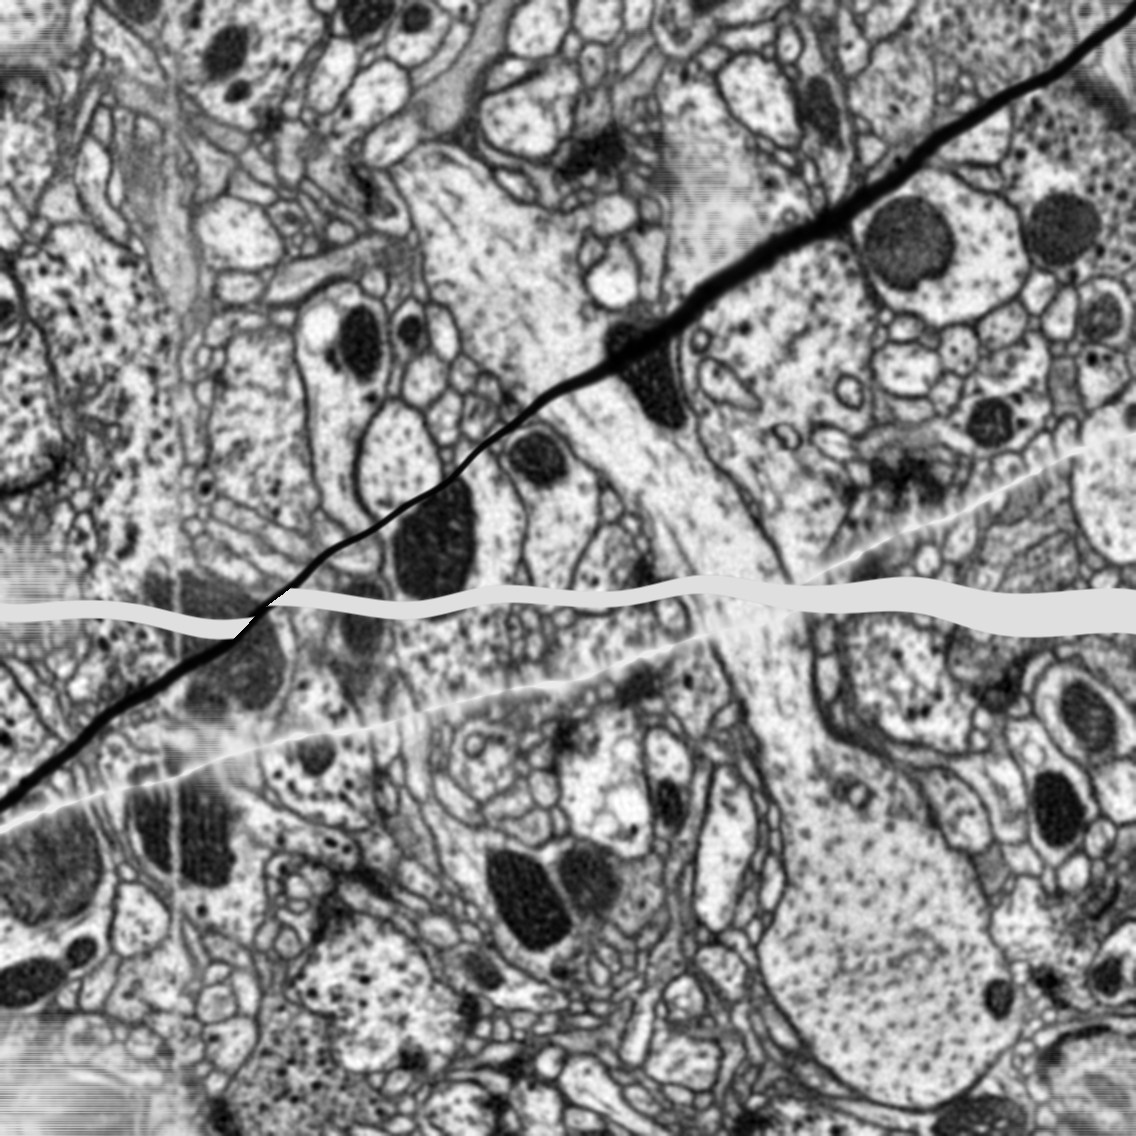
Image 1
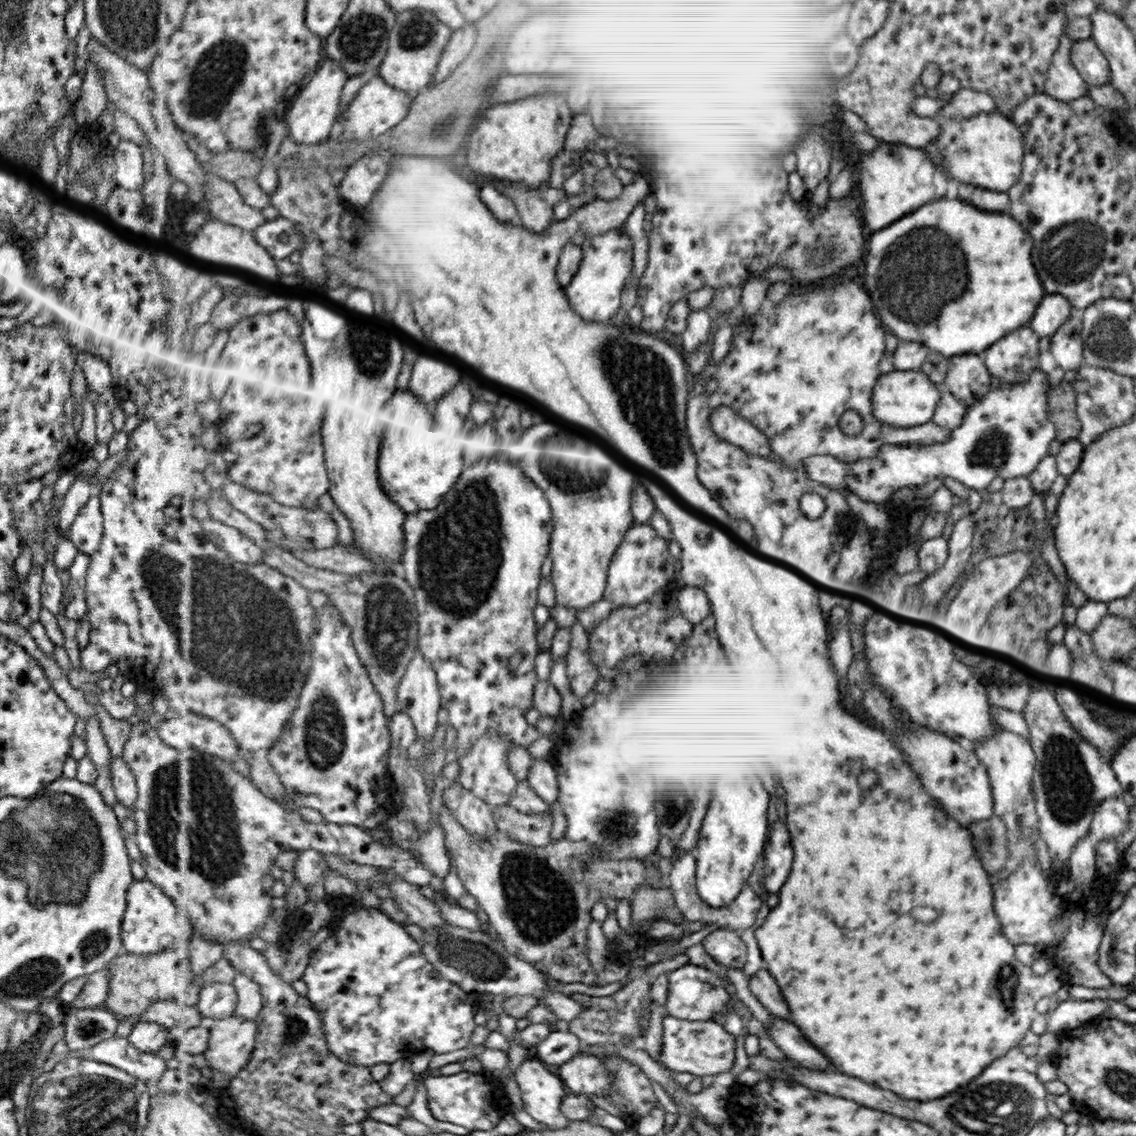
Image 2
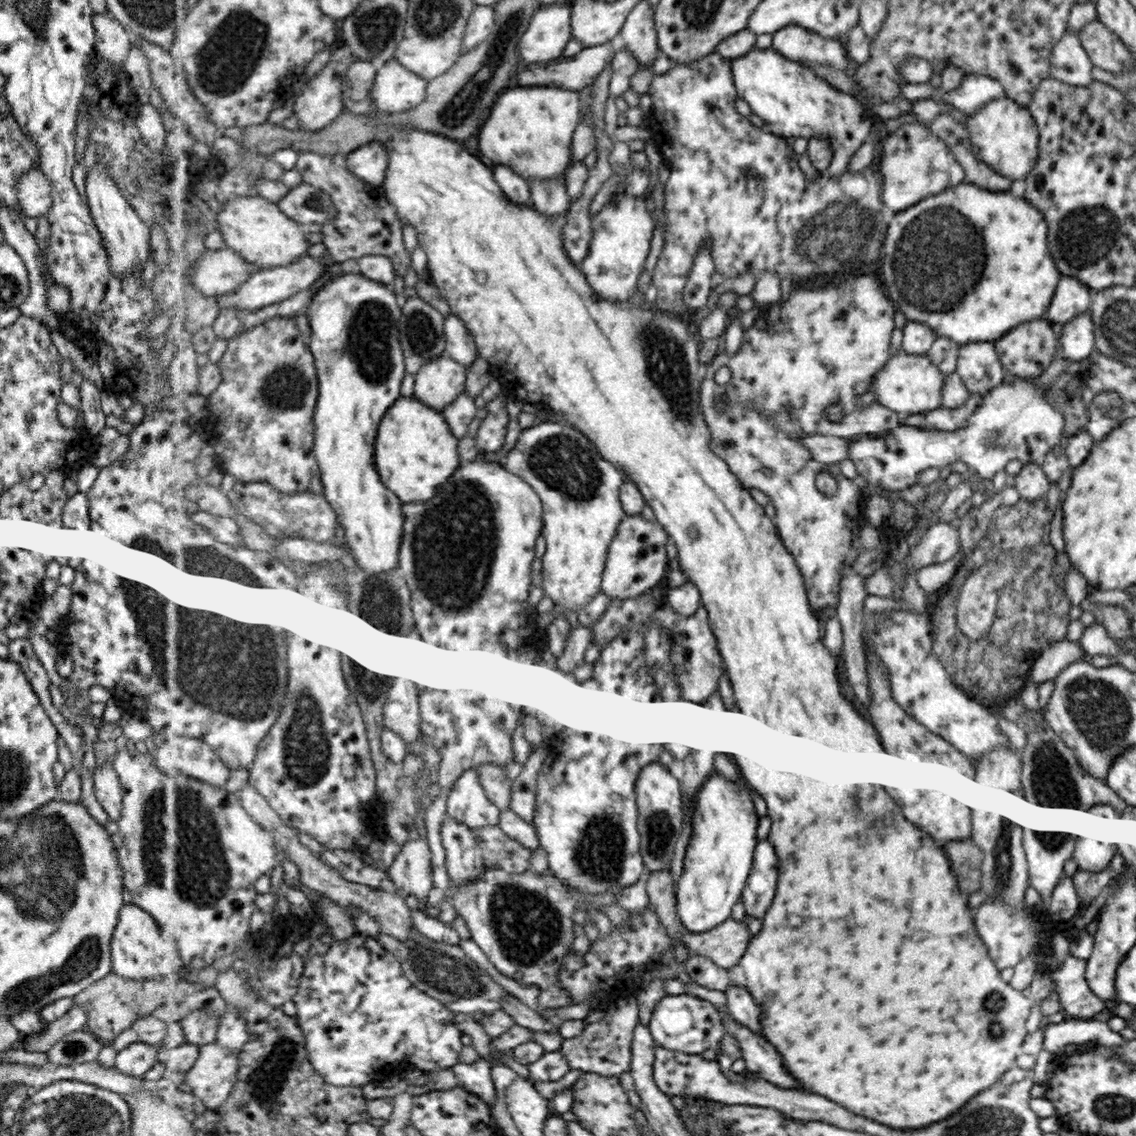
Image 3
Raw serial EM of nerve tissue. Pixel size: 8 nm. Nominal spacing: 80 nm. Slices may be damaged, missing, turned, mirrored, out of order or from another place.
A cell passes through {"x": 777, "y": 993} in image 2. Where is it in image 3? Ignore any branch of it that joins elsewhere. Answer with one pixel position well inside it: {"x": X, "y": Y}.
{"x": 739, "y": 1002}

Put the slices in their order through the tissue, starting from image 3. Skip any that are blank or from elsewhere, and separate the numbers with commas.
3, 2, 1

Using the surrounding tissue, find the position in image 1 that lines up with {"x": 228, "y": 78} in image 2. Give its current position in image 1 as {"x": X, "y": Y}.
{"x": 237, "y": 56}

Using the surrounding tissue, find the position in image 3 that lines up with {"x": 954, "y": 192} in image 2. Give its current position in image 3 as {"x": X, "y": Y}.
{"x": 967, "y": 176}

